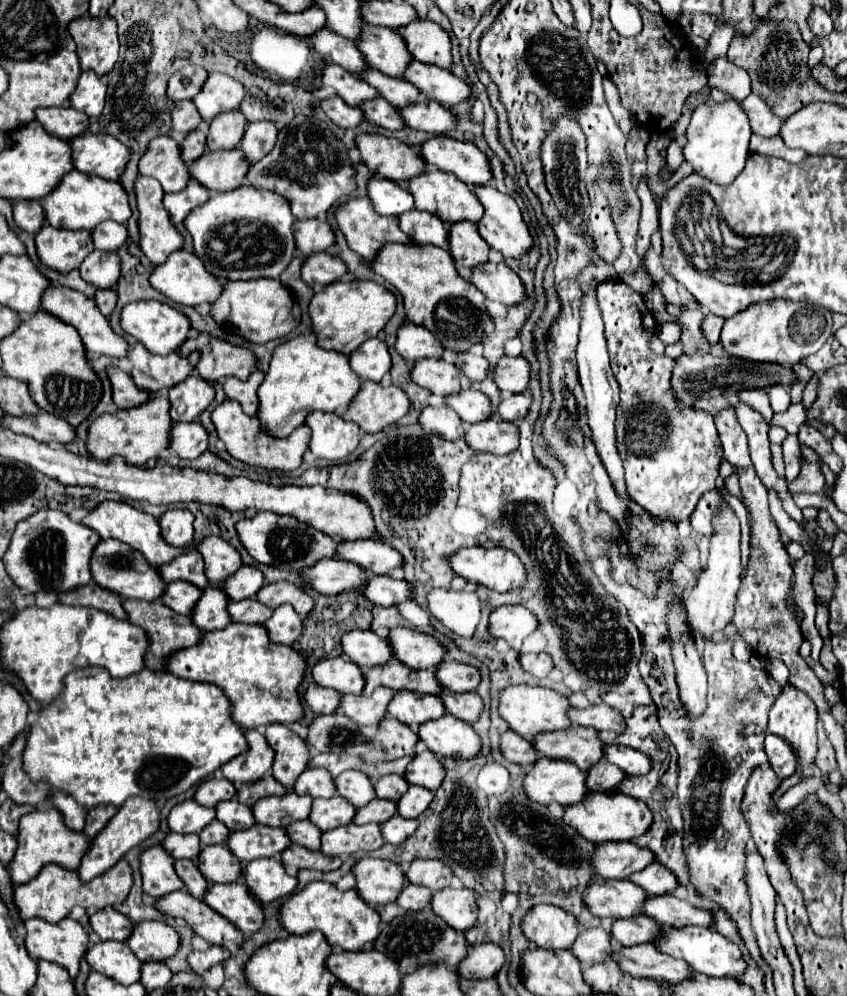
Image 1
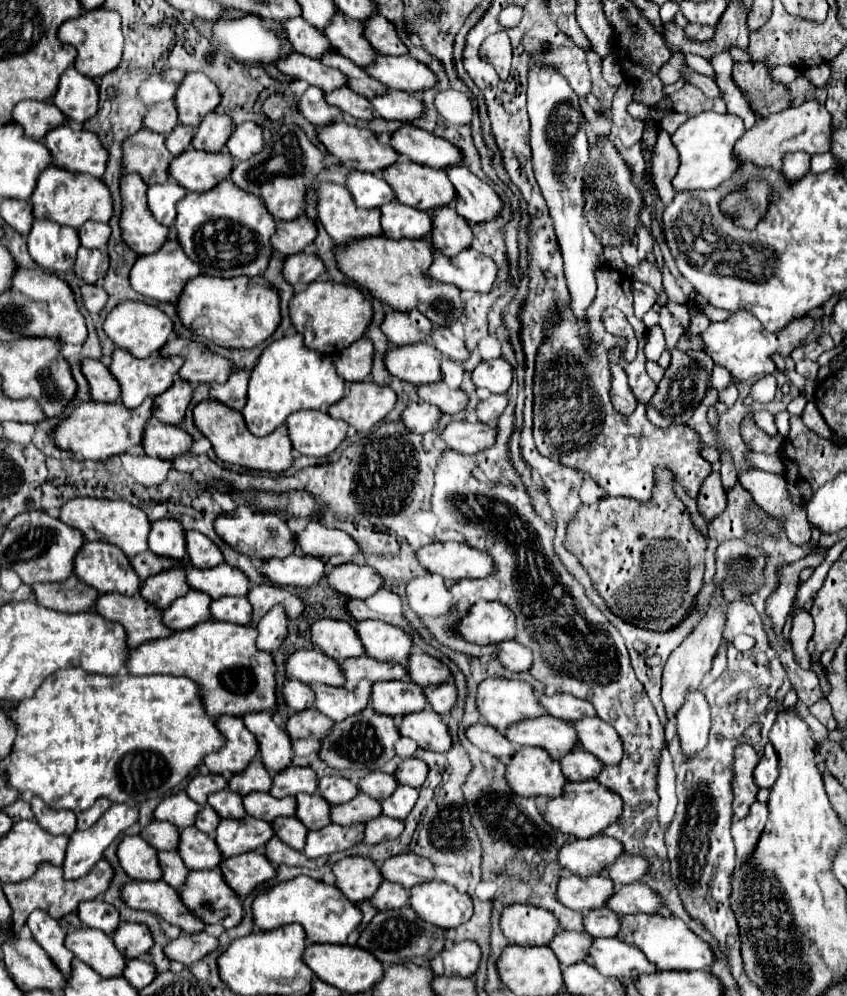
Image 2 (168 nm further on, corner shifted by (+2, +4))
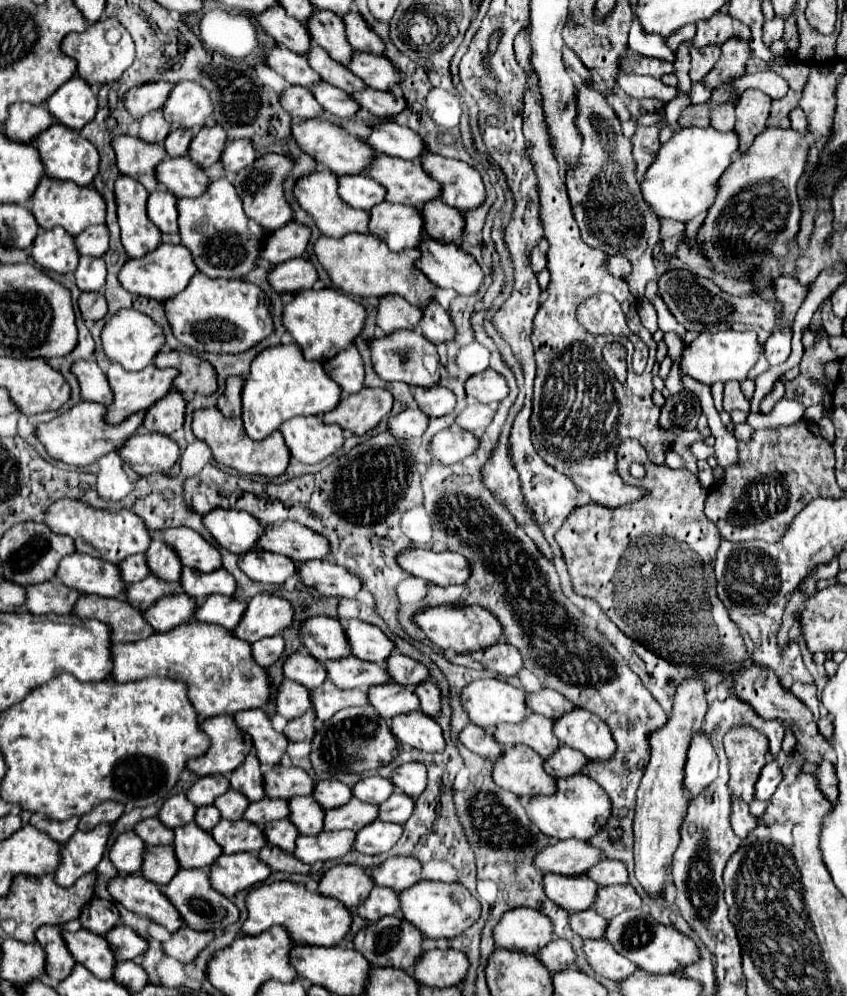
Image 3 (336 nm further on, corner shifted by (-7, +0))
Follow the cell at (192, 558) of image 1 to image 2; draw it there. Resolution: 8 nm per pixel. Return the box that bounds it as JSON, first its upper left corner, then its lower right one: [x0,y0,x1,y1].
[130,550,178,580]

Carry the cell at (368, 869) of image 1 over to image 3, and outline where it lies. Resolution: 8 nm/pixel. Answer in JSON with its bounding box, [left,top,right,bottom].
[319,864,375,910]

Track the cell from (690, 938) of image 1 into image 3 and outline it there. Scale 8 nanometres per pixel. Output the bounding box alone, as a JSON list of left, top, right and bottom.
[605,910,701,974]

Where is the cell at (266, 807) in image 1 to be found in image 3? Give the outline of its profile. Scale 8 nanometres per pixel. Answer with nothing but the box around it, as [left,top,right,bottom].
[245,798,287,826]

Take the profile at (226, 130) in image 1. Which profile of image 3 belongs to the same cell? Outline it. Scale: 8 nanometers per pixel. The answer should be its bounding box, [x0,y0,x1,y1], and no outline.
[189,124,227,168]

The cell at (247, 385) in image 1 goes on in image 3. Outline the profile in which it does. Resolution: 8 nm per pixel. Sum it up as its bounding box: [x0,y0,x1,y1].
[217,376,243,418]

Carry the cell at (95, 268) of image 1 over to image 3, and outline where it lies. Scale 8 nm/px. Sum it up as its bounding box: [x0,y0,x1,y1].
[75,256,107,292]

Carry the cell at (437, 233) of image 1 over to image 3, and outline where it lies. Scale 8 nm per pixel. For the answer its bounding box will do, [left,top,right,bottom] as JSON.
[369,202,423,252]

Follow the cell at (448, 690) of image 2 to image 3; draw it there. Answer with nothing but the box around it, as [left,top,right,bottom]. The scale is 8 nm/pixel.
[415,680,441,718]

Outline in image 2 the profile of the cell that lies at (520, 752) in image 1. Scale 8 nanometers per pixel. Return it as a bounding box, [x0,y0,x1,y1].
[466,722,514,760]

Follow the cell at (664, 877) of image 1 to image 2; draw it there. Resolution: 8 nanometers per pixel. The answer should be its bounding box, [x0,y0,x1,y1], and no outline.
[604,854,648,888]

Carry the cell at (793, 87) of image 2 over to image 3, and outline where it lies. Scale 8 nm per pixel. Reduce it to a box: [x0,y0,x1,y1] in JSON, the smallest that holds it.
[767,90,801,128]

